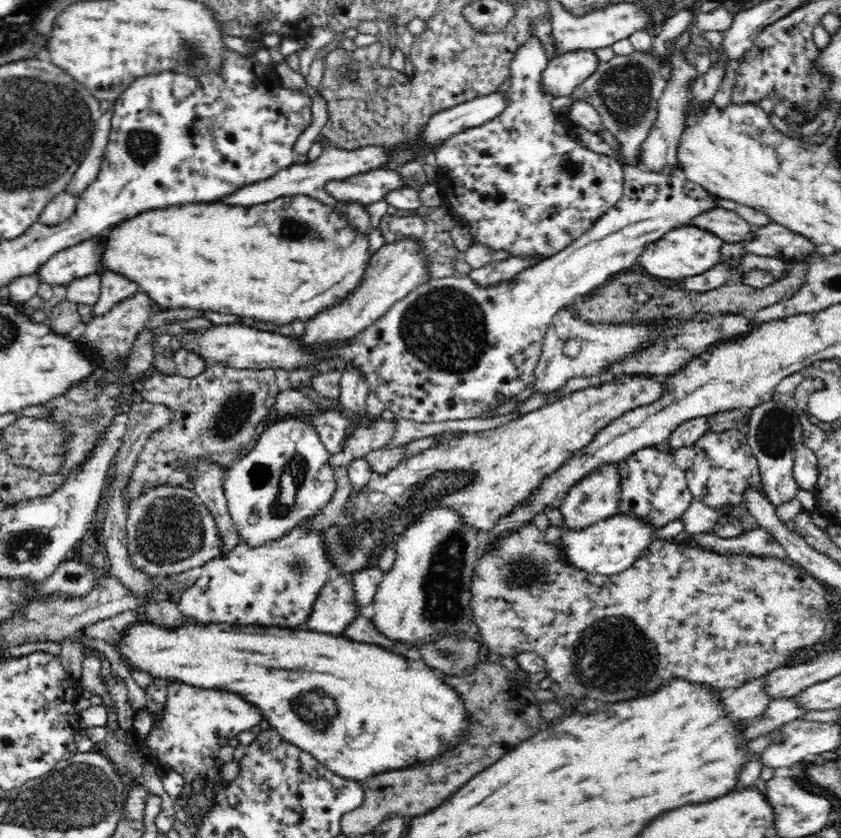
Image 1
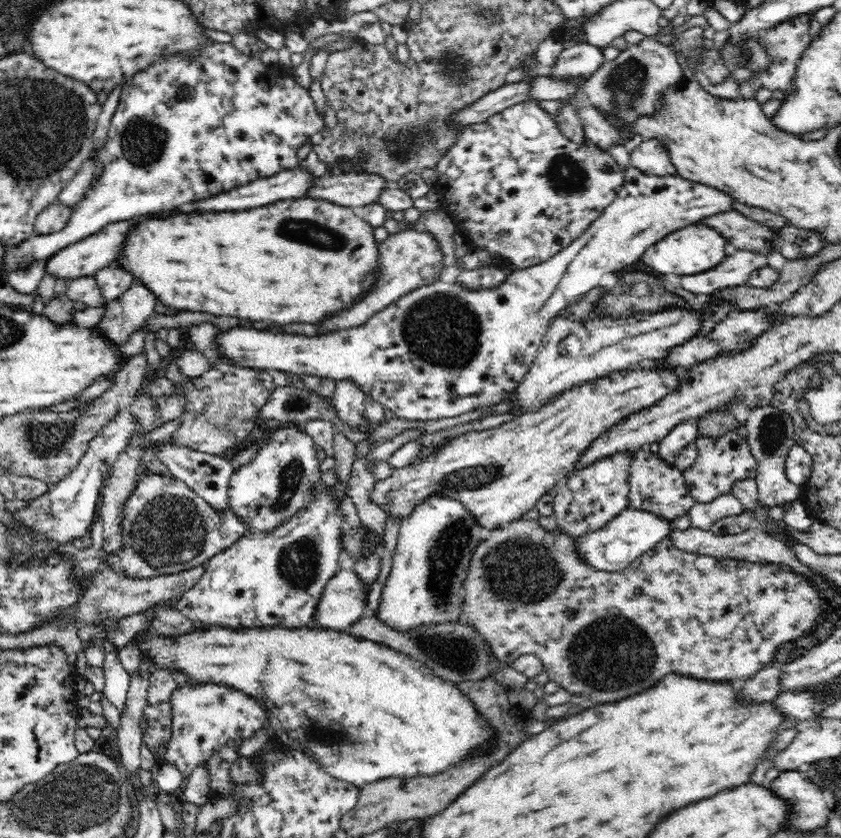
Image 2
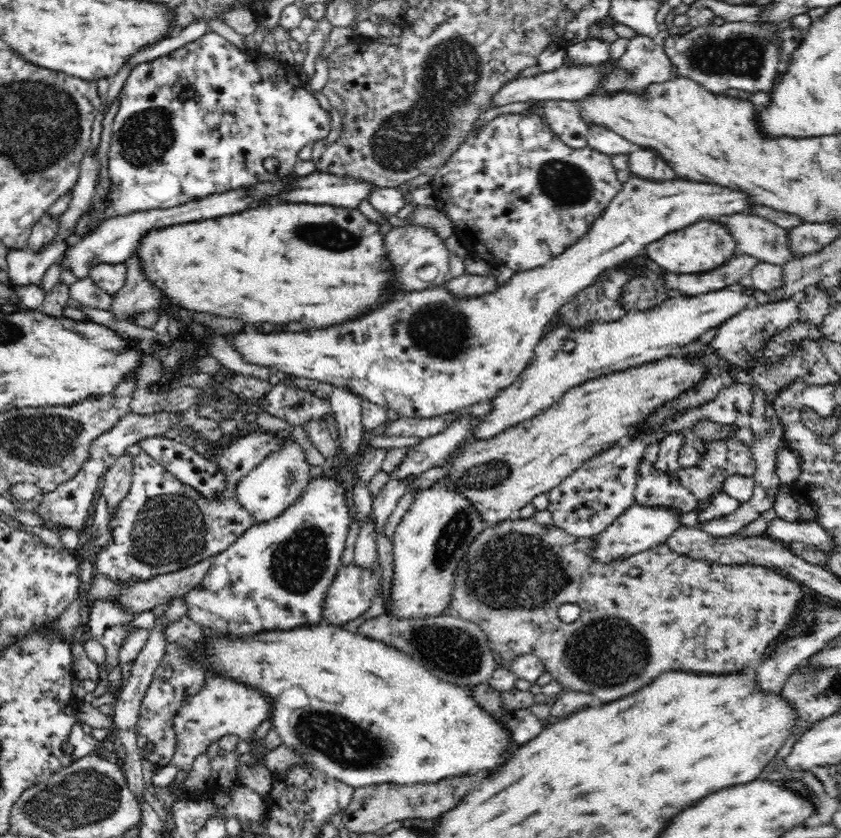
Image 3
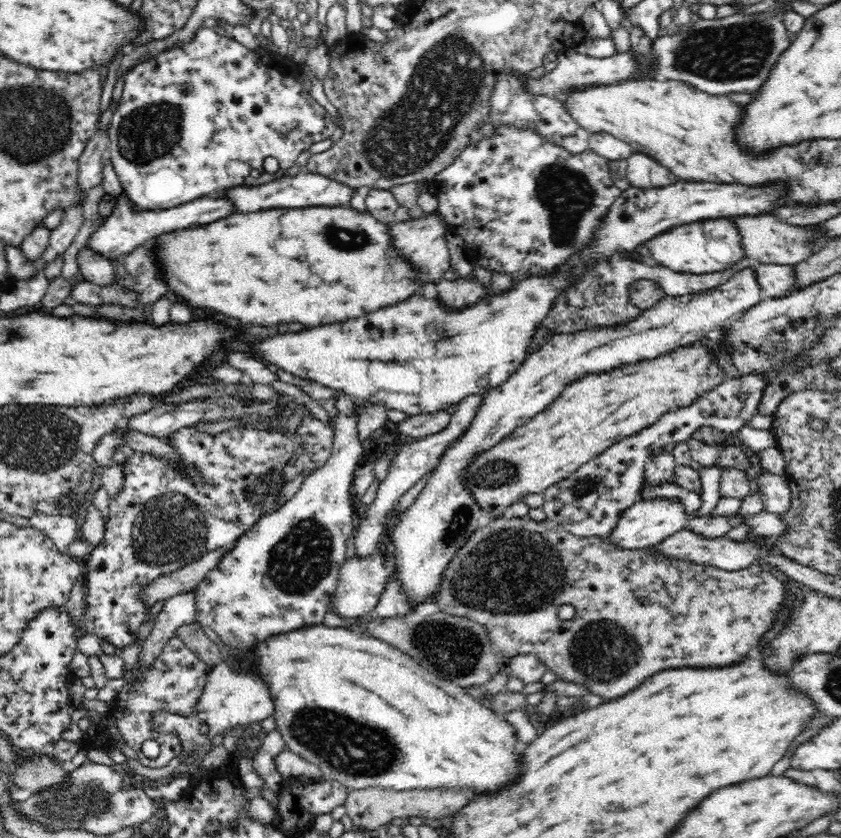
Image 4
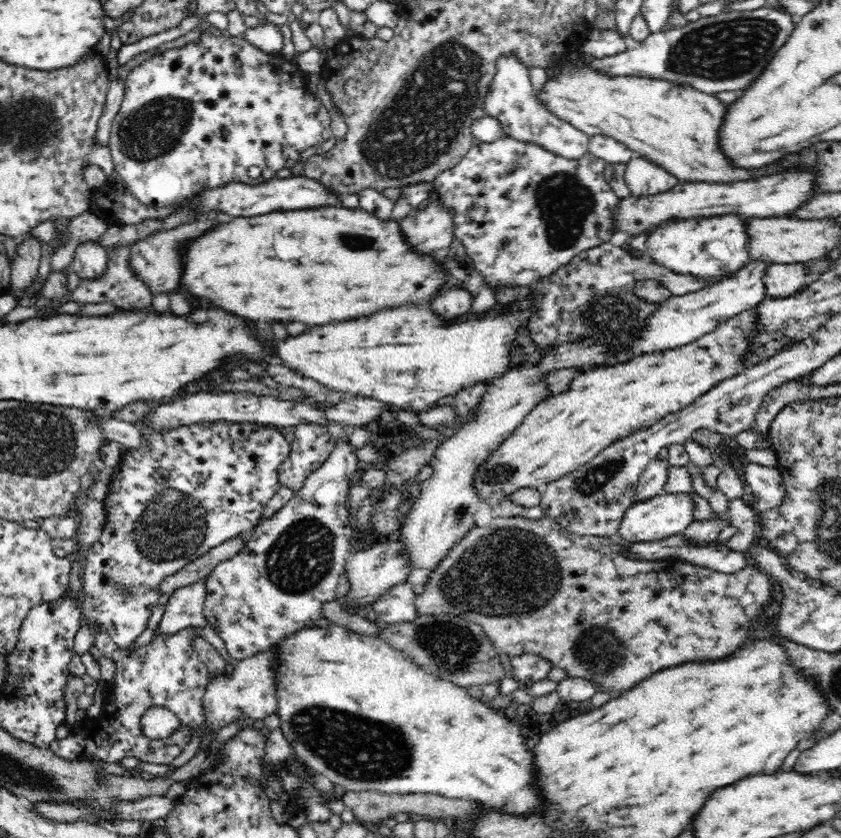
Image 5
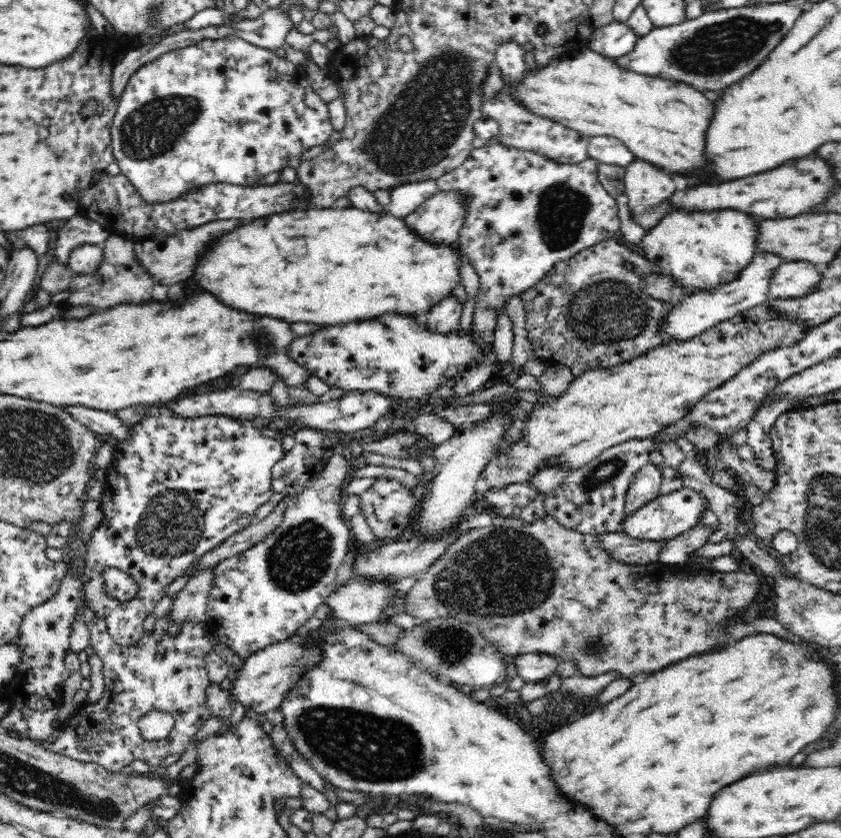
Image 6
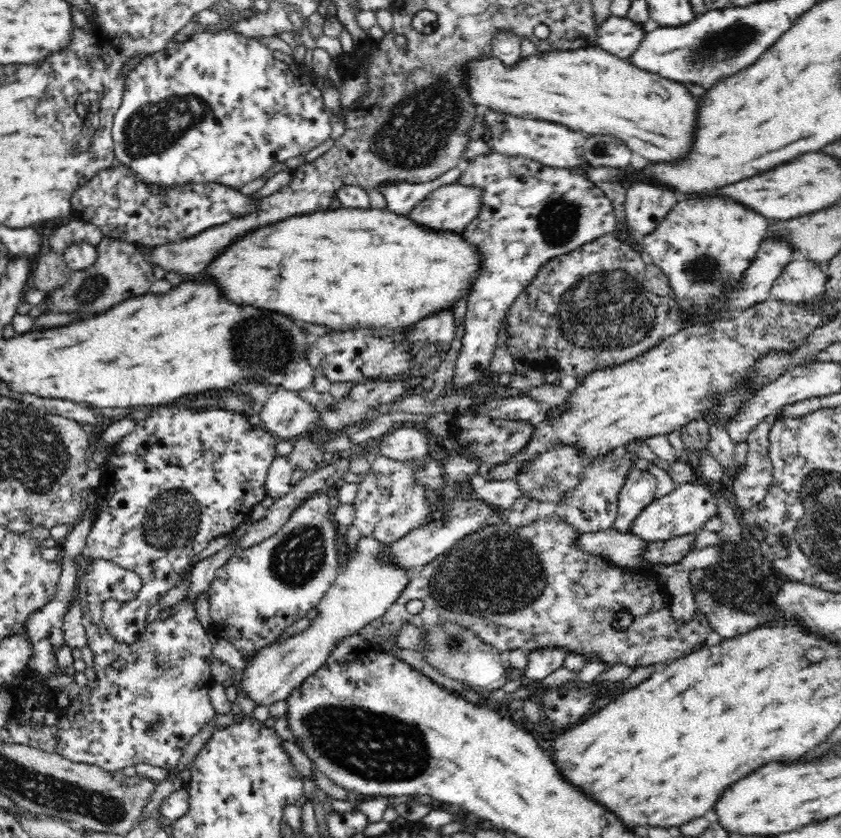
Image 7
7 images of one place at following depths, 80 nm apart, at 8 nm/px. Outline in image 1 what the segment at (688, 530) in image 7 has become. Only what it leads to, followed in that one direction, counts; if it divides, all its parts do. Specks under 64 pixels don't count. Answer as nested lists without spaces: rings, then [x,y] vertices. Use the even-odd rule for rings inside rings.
[[[618,514],[580,530],[565,530],[560,538],[563,554],[571,566],[588,574],[611,576],[625,572],[642,554],[646,553],[654,540],[658,540],[660,526],[653,526],[635,514]]]

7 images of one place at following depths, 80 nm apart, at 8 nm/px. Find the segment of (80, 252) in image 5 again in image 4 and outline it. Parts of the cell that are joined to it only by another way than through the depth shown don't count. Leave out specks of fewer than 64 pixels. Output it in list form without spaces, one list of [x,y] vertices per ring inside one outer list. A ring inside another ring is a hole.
[[[83,246],[76,256],[78,272],[85,280],[92,280],[100,286],[106,286],[114,280],[114,267],[109,258]]]

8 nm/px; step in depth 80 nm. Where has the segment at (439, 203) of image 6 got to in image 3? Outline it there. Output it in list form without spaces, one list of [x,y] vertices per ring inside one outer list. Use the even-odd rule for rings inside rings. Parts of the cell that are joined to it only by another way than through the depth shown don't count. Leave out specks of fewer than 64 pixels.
[[[415,223],[392,227],[384,237],[384,248],[395,272],[395,288],[404,292],[442,286],[449,272],[451,252],[436,230]]]

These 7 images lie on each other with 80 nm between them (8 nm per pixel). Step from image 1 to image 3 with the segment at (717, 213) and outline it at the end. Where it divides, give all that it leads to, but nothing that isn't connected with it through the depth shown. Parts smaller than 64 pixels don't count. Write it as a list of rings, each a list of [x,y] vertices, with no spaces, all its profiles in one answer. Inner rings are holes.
[[[754,214],[721,216],[718,220],[728,227],[735,238],[736,250],[740,255],[750,255],[758,262],[774,265],[786,264],[796,257],[791,249],[789,229]]]

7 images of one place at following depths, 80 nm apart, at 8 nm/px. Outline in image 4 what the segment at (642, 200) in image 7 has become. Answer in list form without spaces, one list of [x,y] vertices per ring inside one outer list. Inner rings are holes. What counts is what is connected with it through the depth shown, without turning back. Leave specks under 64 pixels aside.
[[[636,152],[627,158],[626,178],[630,186],[640,189],[664,188],[680,180],[652,157]]]

